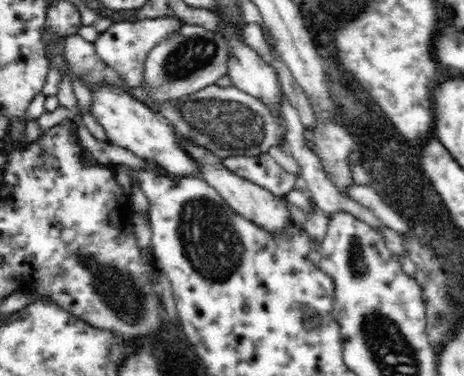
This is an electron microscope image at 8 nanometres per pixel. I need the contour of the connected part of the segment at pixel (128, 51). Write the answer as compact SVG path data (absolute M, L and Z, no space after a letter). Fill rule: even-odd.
M146 18L138 22L118 21L102 32L95 40L96 54L110 69L114 69L125 86L136 88L145 82L144 64L150 50L165 41L184 24L179 18Z

